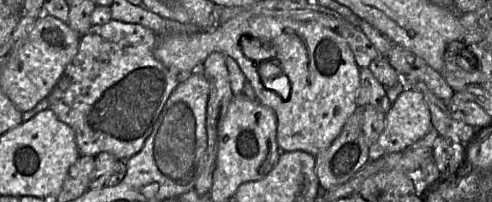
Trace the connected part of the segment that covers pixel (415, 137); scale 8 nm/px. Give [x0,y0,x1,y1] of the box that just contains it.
[377,89,432,153]

